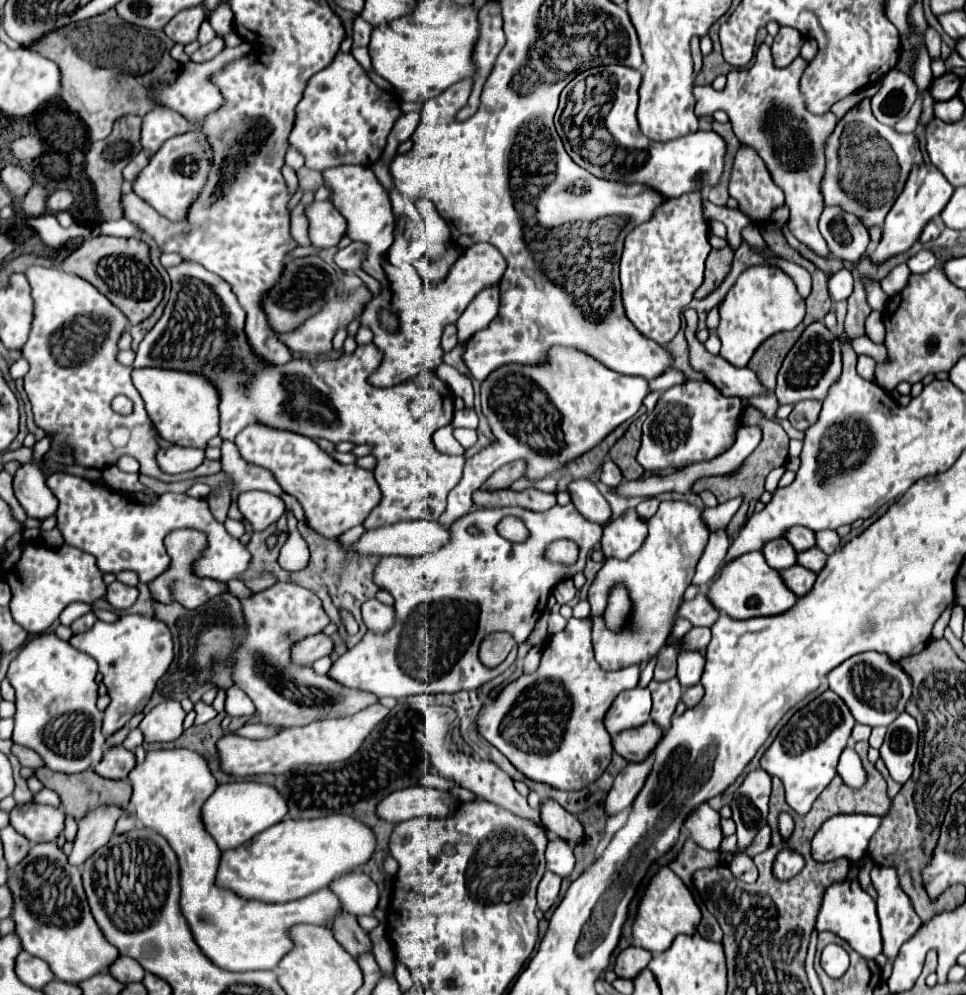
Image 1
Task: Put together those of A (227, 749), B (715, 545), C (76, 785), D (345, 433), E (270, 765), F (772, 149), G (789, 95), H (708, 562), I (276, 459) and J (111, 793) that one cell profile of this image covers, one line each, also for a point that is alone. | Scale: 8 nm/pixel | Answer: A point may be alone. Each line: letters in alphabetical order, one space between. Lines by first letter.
A E
B H
C J
D
F G
I

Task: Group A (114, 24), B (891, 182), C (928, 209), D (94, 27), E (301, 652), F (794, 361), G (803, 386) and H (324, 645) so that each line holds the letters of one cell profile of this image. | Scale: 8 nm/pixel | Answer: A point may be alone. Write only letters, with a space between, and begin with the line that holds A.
A D
B
C
E H
F G

